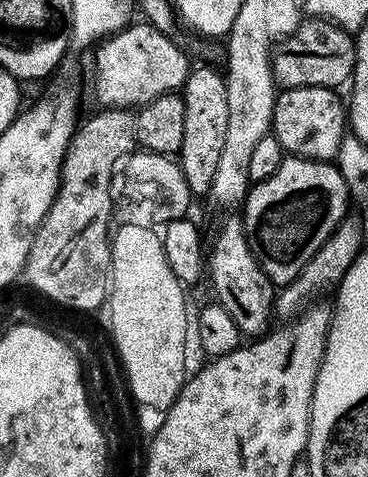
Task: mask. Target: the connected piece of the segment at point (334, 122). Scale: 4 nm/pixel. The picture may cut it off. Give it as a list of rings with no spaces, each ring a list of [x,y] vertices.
[[[298,87],[277,92],[270,133],[278,139],[285,154],[305,157],[307,161],[326,162],[337,156],[348,125],[346,101],[338,94],[336,89],[326,87]]]

